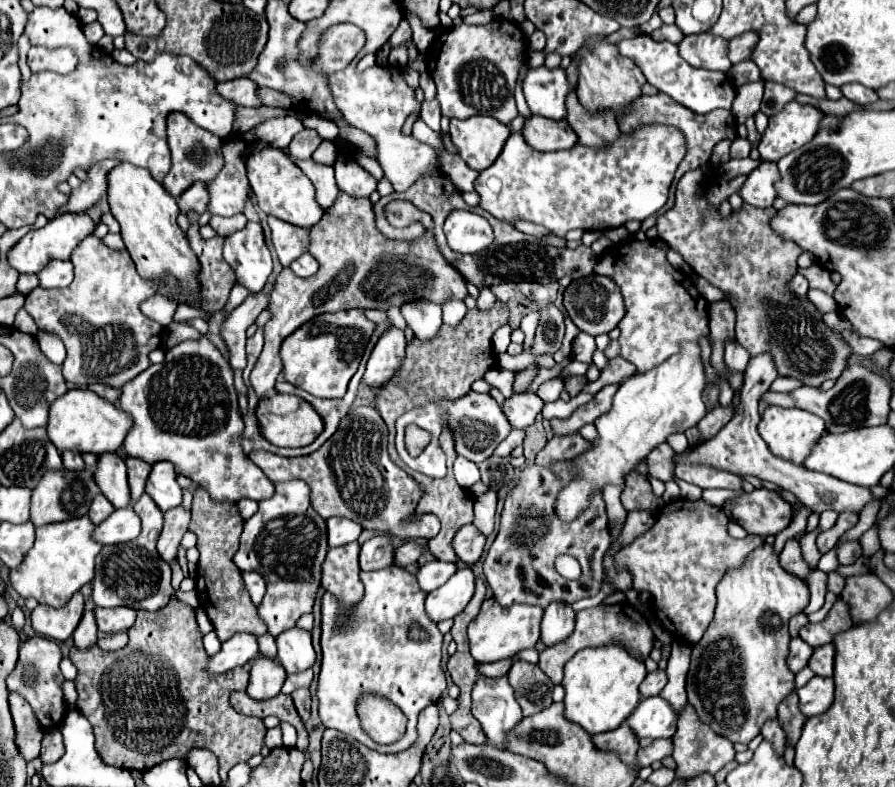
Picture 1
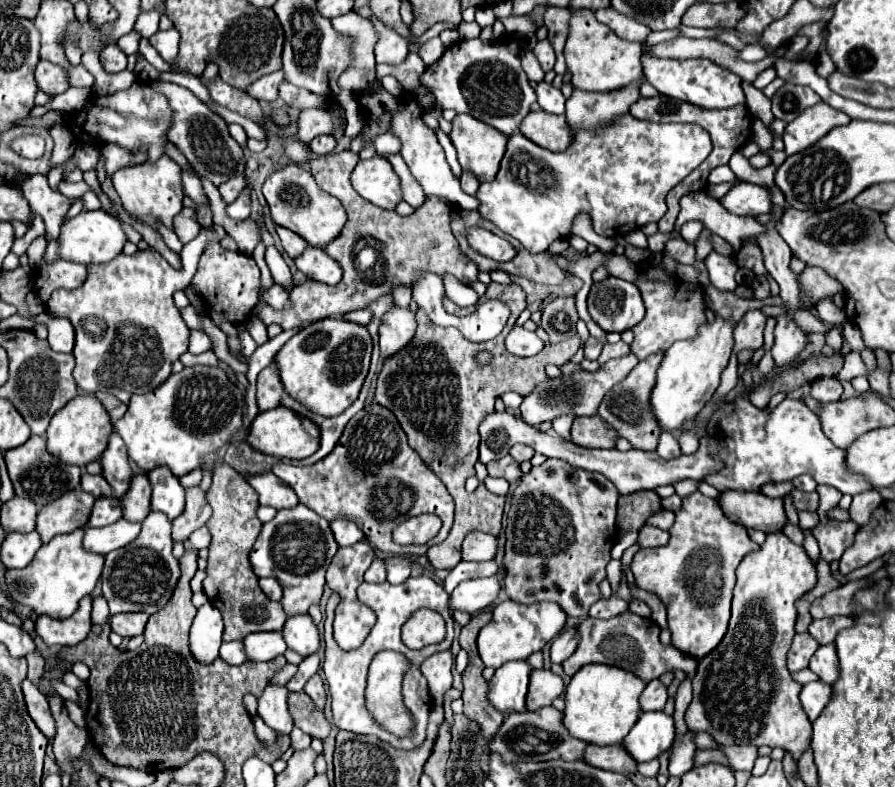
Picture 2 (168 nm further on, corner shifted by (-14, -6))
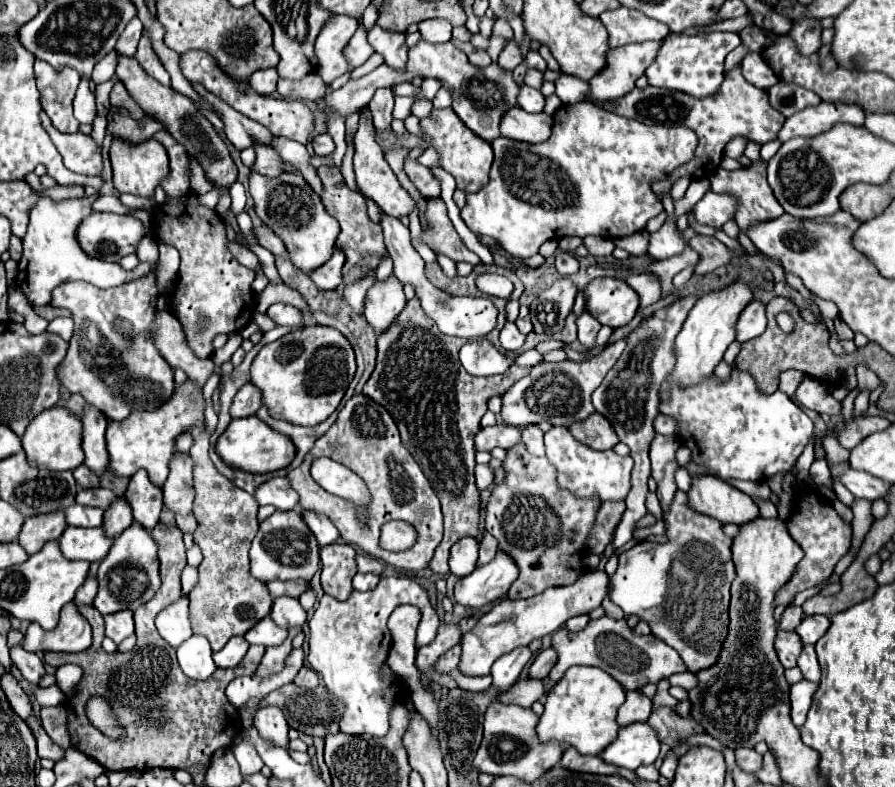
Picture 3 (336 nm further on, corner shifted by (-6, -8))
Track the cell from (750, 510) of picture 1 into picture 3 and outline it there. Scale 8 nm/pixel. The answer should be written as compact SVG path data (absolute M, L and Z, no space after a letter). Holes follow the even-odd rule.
M693 477L689 503L697 513L709 515L721 523L743 525L759 517L757 503L717 477Z

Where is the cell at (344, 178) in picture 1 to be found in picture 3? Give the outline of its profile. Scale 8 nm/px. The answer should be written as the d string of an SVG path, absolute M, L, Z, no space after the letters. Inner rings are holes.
M363 107L363 111L359 111L359 129L355 133L355 157L353 157L353 169L355 169L355 181L357 181L357 189L359 193L363 193L367 199L373 199L379 209L385 215L391 217L401 217L407 215L415 201L411 199L411 195L401 187L401 183L397 181L395 173L391 171L391 167L387 165L387 161L383 159L383 151L381 147L375 143L375 129L373 129L373 117L371 117L371 109Z

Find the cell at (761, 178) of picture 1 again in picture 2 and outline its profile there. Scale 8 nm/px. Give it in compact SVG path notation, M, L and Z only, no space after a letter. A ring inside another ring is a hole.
M737 183L733 185L719 203L733 215L751 215L757 217L761 213L771 211L771 195L769 189L753 183Z

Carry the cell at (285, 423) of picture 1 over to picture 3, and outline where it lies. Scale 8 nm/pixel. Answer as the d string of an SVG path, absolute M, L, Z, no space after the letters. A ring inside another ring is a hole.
M253 415L231 421L231 425L217 441L217 453L231 467L239 467L249 473L269 473L291 465L291 461L295 459L295 445L291 443L291 439L287 439L287 435L267 427L267 423L263 423L259 417Z

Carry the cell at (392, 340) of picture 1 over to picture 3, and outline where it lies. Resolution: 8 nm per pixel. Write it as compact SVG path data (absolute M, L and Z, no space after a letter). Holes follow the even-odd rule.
M391 277L385 283L377 281L367 291L363 315L365 315L367 323L371 323L373 331L377 335L381 335L383 331L387 331L387 327L391 327L391 323L395 323L395 319L403 311L405 303L407 303L407 299L403 295L403 285L395 277Z

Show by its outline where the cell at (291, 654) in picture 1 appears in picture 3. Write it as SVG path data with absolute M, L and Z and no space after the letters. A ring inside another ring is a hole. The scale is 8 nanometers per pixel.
M279 597L273 603L271 619L277 623L277 627L293 629L293 627L303 627L305 625L307 613L299 605L297 599L293 599L293 597Z

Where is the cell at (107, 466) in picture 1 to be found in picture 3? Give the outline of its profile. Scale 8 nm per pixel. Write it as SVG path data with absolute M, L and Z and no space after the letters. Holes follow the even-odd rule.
M93 405L85 407L81 415L83 421L83 451L85 451L85 465L95 471L95 475L103 475L109 469L109 453L105 443L105 429L107 417L99 413Z

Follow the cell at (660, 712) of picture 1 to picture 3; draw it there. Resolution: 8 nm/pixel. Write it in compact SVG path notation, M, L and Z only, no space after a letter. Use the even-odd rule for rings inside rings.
M633 723L619 731L619 737L601 753L605 763L635 771L659 757L661 741L649 723Z

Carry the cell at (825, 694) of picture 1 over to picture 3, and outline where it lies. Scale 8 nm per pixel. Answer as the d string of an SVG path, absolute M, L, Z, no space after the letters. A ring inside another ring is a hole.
M805 679L791 687L791 719L797 727L801 727L805 723L815 691L817 691L817 685L811 681L805 681Z

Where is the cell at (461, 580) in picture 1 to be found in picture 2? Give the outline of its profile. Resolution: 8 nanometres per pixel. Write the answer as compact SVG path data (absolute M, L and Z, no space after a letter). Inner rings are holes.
M497 575L481 577L481 579L469 579L457 585L457 589L451 593L451 609L461 609L465 613L479 613L485 607L489 607L501 591L501 581Z

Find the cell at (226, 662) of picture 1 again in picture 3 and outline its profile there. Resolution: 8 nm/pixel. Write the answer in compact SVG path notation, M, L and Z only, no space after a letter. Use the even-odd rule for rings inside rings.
M269 617L261 619L253 629L245 633L249 645L263 645L263 647L277 647L287 639L287 629L277 627Z

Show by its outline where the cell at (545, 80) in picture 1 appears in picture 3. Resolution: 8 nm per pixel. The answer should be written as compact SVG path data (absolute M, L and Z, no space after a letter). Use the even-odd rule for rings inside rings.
M523 85L519 93L519 107L529 113L541 113L545 107L545 97L541 95L541 91Z

